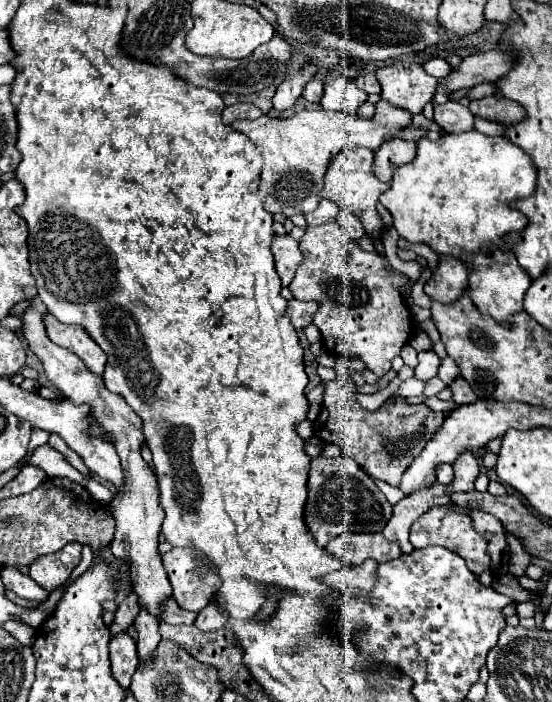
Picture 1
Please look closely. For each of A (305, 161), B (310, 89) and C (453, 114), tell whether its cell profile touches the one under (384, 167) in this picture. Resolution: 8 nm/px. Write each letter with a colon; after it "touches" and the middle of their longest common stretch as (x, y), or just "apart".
A: touches (382, 143)
B: apart
C: apart

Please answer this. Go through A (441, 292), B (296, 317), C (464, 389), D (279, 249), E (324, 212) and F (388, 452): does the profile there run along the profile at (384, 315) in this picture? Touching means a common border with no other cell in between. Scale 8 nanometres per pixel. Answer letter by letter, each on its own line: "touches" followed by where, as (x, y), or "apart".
A: apart
B: touches (311, 301)
C: apart
D: touches (299, 265)
E: touches (321, 223)
F: touches (353, 357)

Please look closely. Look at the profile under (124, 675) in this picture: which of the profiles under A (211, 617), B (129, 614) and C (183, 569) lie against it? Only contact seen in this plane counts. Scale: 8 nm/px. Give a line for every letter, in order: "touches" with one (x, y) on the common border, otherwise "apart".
A: apart
B: touches (118, 634)
C: apart

